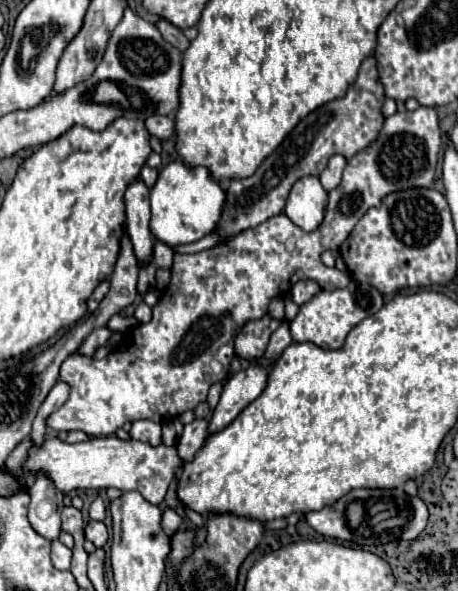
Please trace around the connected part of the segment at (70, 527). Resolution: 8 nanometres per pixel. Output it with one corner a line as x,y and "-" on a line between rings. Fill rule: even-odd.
65,506
63,512
61,512
61,530
69,532
73,538
75,538
75,552
77,554
83,554
83,540
85,540
85,532
83,532
83,516
77,508
73,506

